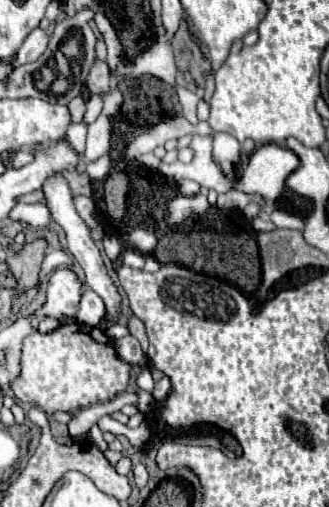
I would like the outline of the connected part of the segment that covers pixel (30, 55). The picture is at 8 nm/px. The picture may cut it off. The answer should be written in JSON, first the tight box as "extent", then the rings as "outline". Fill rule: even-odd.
{"extent":[16,28,48,64],"outline":[[[36,28],[28,34],[28,38],[24,40],[22,48],[18,50],[18,58],[16,58],[16,64],[28,64],[28,62],[34,62],[42,56],[42,52],[46,50],[48,46],[48,34],[42,30],[42,28]]]}

